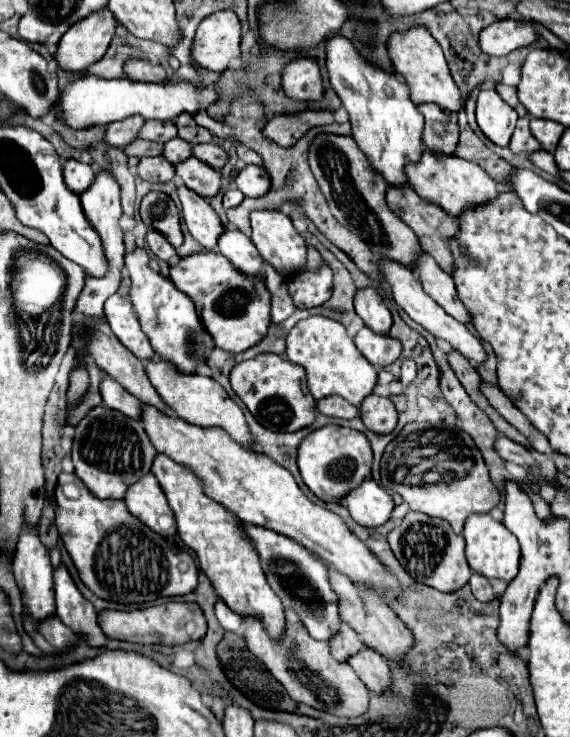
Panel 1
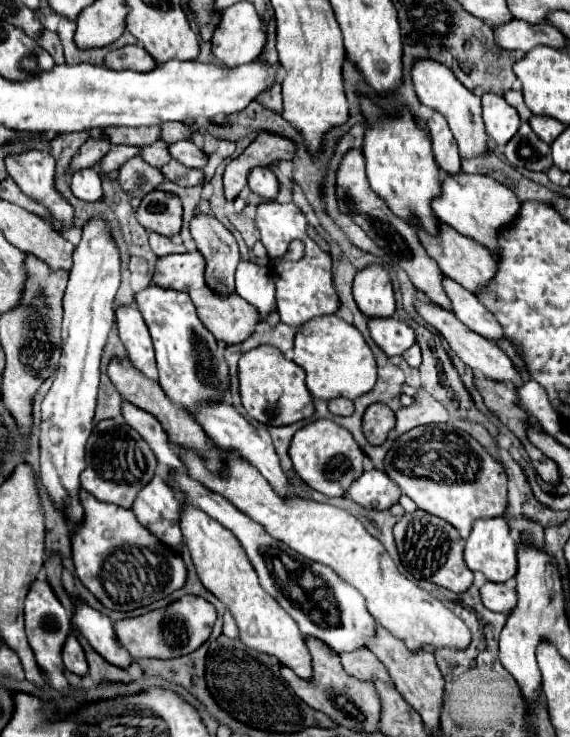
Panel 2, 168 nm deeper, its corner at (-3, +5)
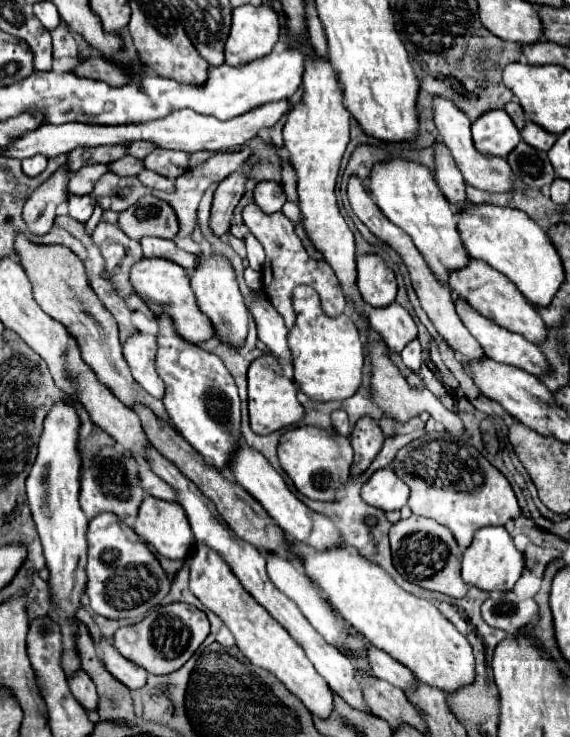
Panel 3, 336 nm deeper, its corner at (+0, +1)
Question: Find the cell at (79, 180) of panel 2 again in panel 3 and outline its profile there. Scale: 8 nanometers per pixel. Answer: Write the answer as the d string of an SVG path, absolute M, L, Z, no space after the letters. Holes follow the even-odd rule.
M68 195L70 215L78 221L88 221L94 211L94 197L92 195Z

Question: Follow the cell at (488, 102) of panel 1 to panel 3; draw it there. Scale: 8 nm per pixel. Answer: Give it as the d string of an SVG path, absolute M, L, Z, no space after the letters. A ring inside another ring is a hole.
M490 109L472 123L474 145L482 153L506 157L520 141L520 133L504 109Z

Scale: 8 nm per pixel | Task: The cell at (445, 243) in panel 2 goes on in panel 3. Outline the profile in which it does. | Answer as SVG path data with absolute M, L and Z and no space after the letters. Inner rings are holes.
M470 259L466 267L462 269L452 269L448 283L452 291L458 297L464 297L476 311L486 315L490 321L506 327L512 333L524 335L528 341L538 343L546 337L546 327L540 315L534 311L534 307L528 303L528 299L518 291L518 287L502 273L498 273L494 267L490 267L482 259Z

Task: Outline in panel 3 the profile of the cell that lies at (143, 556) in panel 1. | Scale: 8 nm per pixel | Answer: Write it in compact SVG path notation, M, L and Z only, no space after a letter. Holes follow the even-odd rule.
M100 513L88 525L86 595L94 613L108 619L142 619L168 595L172 577L162 569L154 553L114 513Z

